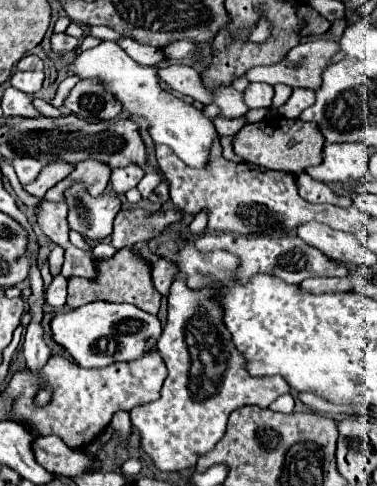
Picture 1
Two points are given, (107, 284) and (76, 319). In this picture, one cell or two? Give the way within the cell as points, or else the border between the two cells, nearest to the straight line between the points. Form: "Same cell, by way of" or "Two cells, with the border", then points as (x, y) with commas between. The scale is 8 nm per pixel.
Two cells, with the border (64, 309), (77, 309), (92, 301), (109, 301), (136, 305), (136, 307), (148, 313), (157, 315)

